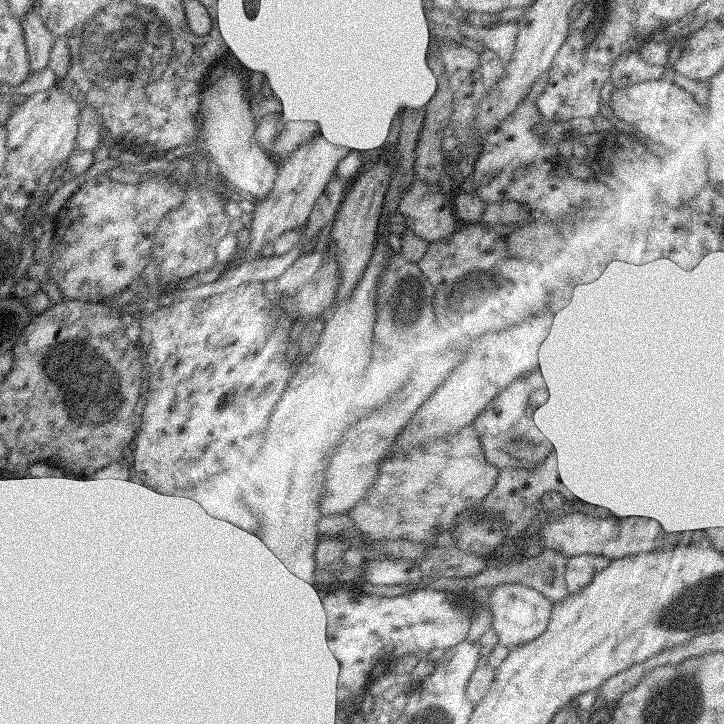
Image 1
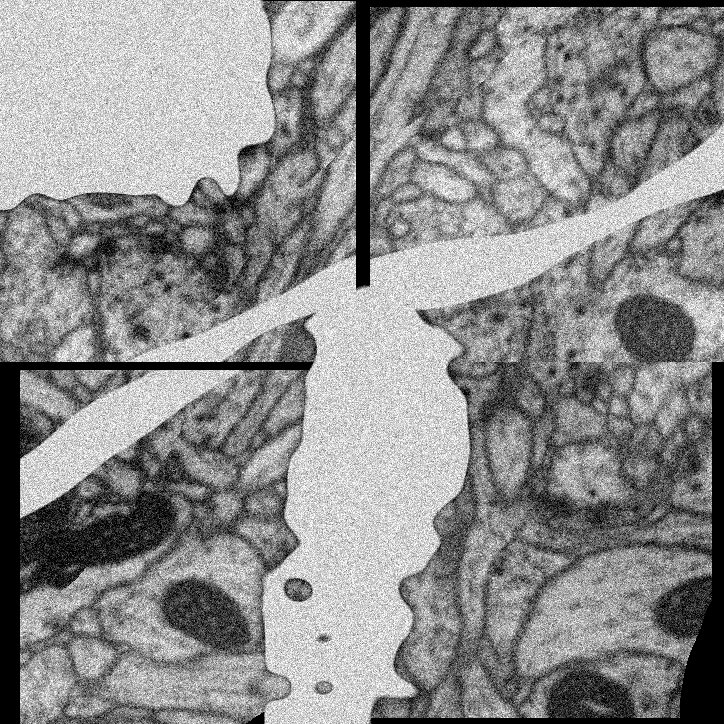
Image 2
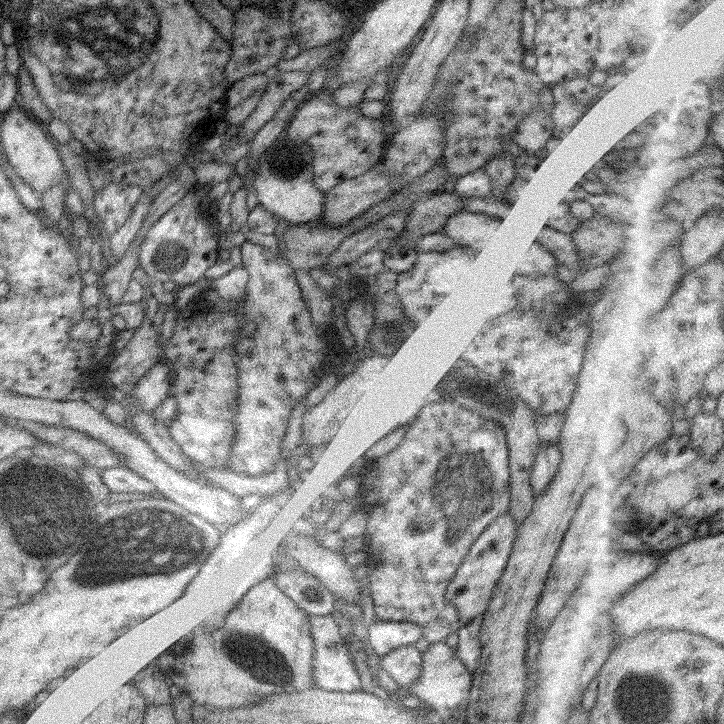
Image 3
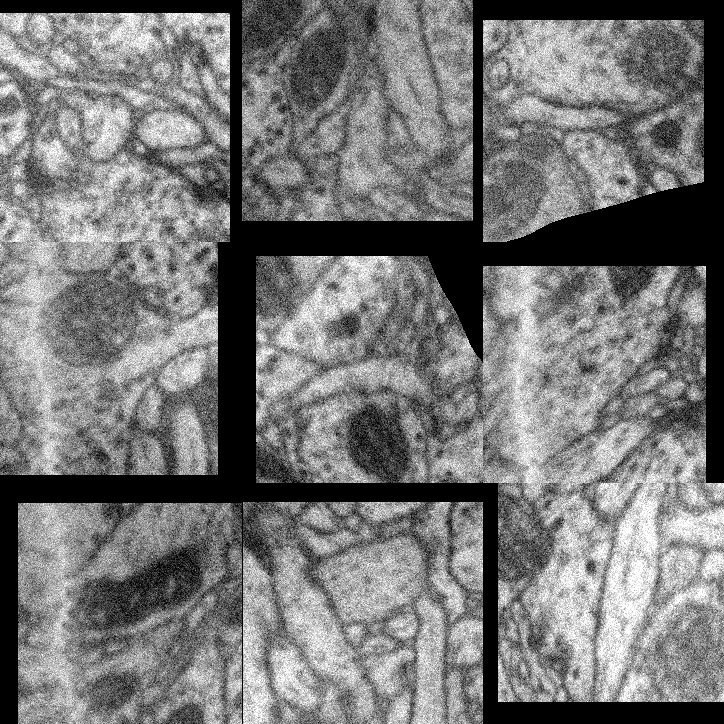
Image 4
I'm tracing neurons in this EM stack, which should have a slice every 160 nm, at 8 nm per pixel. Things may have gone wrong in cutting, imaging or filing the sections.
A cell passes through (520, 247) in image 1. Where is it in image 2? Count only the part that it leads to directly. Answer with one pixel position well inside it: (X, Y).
(517, 199)

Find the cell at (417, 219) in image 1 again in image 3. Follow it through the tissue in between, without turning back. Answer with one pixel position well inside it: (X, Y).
(483, 234)

